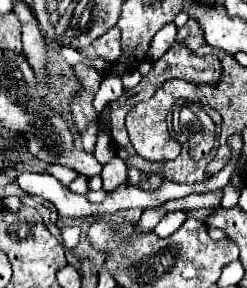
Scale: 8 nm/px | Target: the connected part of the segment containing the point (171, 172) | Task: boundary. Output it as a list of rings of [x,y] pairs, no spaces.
[[[186,152],[170,162],[164,162],[162,164],[162,176],[166,180],[174,180],[174,182],[188,182],[188,184],[194,184],[194,182],[202,182],[206,180],[204,176],[204,168],[206,164],[212,160],[214,152],[210,154],[210,158],[204,158],[200,162],[194,162]]]

